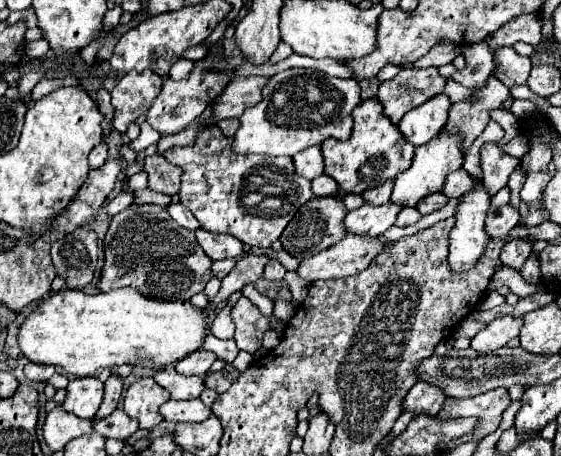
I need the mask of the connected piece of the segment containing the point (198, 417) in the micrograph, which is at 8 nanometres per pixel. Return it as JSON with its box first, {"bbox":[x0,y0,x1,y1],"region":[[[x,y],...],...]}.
{"bbox":[160,399,212,423],"region":[[[192,399],[192,401],[168,401],[160,407],[160,413],[174,423],[202,423],[206,421],[212,411],[210,407],[206,407],[200,399]]]}

